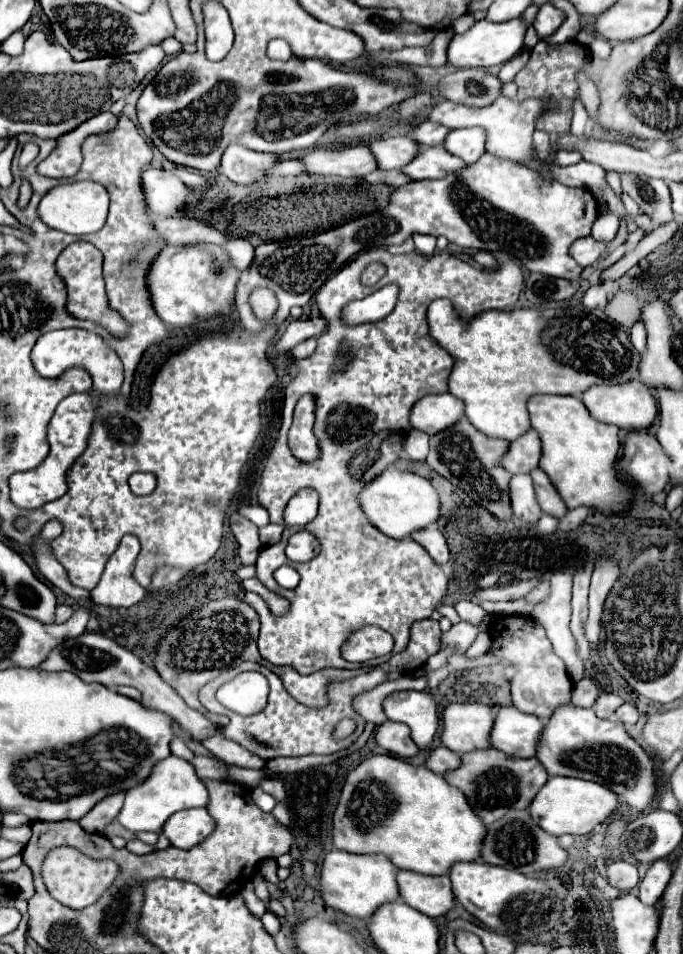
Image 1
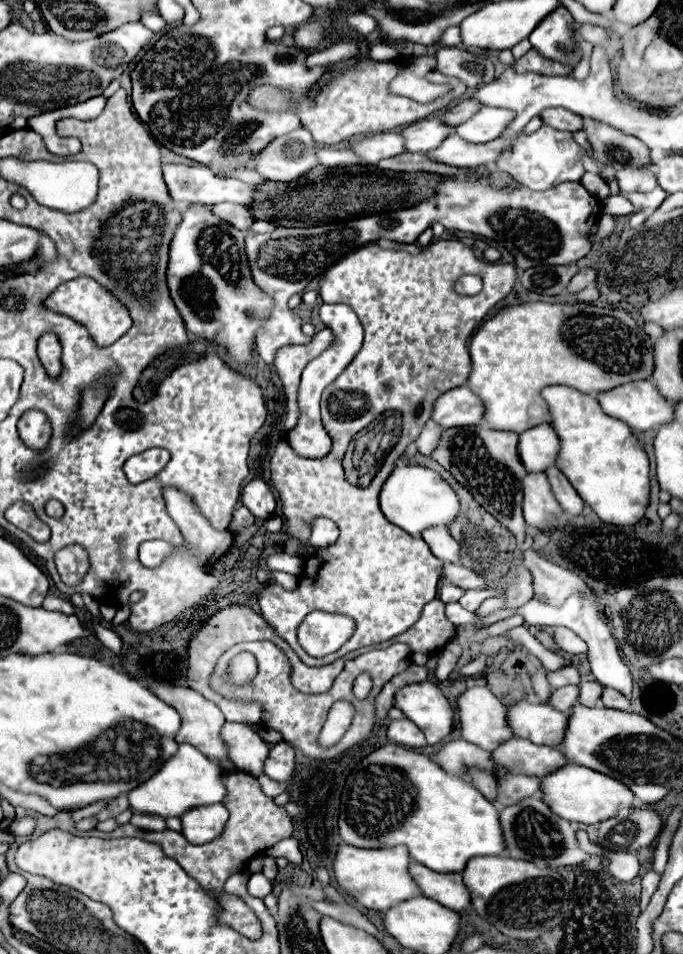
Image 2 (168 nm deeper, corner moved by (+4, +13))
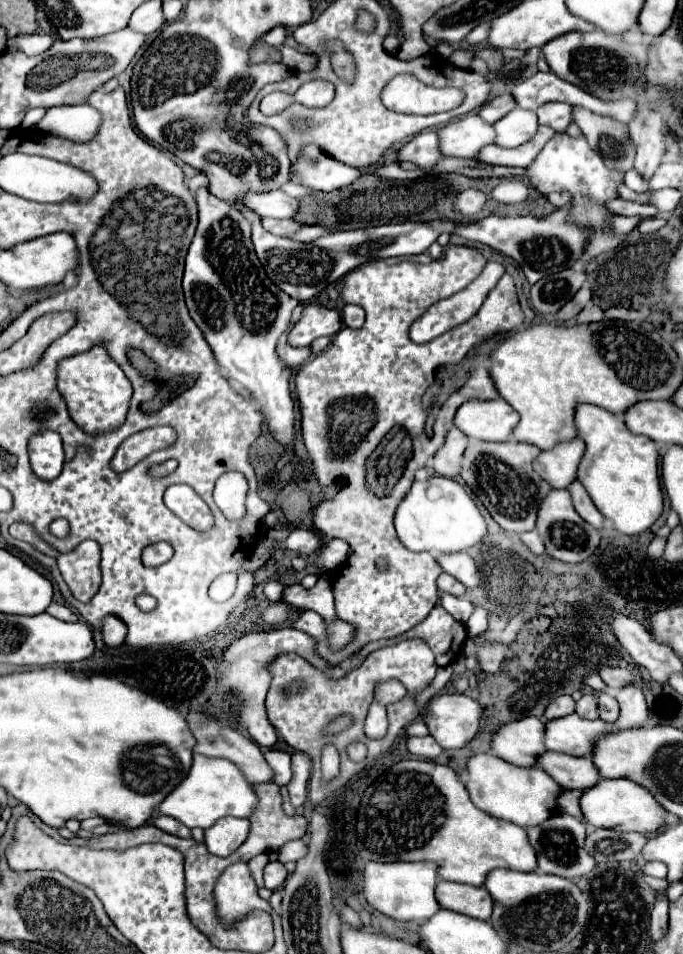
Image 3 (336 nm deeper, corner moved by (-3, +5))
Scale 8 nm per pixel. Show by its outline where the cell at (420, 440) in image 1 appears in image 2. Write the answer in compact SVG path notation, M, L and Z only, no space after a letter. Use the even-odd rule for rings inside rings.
M428 421L420 433L420 437L414 441L416 449L422 453L422 455L430 455L432 449L436 447L436 441L440 439L440 433L442 433L442 427L436 425L434 421Z

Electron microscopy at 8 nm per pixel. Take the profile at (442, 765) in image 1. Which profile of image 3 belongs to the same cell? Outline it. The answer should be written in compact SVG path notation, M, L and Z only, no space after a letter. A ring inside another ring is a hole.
M479 753L469 759L467 771L469 779L465 785L471 793L471 801L495 819L519 827L535 827L557 813L557 797L563 793L563 787L557 785L541 767L523 769L503 761L493 753Z

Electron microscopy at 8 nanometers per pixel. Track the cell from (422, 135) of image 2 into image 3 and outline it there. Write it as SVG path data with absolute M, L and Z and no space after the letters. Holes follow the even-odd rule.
M477 113L463 115L455 119L453 123L445 125L439 133L439 149L443 149L443 155L447 157L465 157L475 159L477 153L495 143L495 127L487 121L483 121Z

